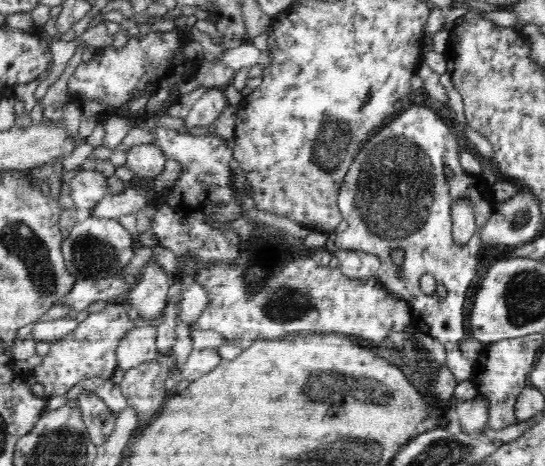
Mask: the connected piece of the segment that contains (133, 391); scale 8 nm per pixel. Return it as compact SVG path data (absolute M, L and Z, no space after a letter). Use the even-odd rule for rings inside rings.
M158 360L144 362L124 372L121 390L128 406L136 410L138 427L146 425L169 396L164 388L167 377L168 369L163 369Z

